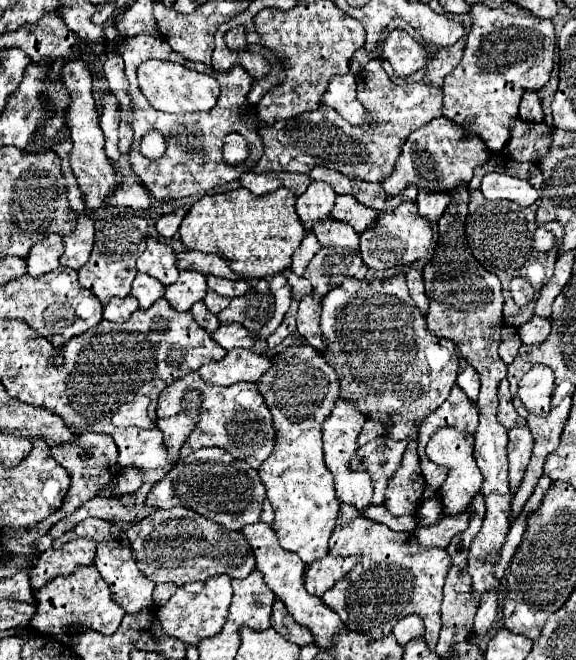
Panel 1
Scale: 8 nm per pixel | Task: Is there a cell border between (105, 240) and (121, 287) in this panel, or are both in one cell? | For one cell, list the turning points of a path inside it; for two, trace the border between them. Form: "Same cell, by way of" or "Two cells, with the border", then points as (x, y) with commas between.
Same cell, by way of (104, 278), (119, 289)

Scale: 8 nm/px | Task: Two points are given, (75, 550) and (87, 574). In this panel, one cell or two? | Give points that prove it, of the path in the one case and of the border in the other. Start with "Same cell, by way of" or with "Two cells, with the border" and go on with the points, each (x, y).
Two cells, with the border (36, 596), (36, 593), (51, 580), (62, 575), (72, 574), (82, 565), (93, 564)

